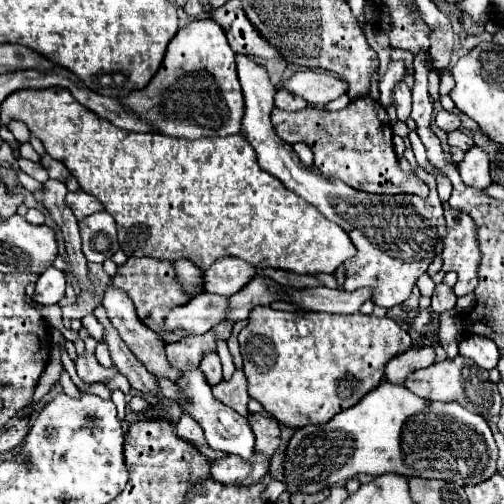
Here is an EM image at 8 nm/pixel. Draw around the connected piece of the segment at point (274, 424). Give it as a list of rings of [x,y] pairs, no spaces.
[[[258,413],[248,415],[248,421],[250,421],[250,427],[256,435],[256,451],[270,459],[272,453],[276,451],[278,443],[280,443],[280,425],[278,425],[278,421],[262,417]]]

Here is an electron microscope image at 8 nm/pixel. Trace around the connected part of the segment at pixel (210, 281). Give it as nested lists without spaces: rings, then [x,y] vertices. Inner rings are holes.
[[[222,257],[204,271],[204,289],[208,293],[230,297],[238,293],[254,275],[256,273],[250,263],[236,257]]]

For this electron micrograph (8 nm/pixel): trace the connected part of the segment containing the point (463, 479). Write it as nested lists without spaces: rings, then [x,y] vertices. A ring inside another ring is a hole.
[[[382,381],[374,391],[370,391],[360,403],[338,413],[334,419],[322,425],[306,425],[296,429],[292,435],[286,457],[284,457],[284,485],[286,493],[318,493],[336,485],[338,481],[348,481],[360,473],[384,475],[398,473],[404,477],[424,477],[424,479],[446,479],[458,485],[476,485],[486,481],[496,473],[498,449],[486,419],[478,413],[464,409],[458,403],[442,403],[420,399],[410,393],[404,385],[394,385]]]

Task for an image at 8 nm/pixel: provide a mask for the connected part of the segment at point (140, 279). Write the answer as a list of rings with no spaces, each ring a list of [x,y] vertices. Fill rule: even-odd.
[[[130,257],[122,267],[118,267],[118,273],[112,279],[114,287],[126,291],[130,299],[134,301],[134,307],[138,311],[138,317],[154,331],[162,329],[162,321],[168,315],[168,311],[176,305],[182,305],[188,301],[188,297],[182,293],[176,273],[172,269],[170,261],[158,261],[152,257]]]

